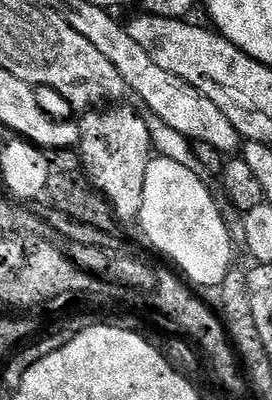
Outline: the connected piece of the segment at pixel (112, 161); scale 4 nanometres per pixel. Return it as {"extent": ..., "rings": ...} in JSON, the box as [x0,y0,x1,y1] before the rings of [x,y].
{"extent":[76,106,152,221],"rings":[[[106,106],[101,110],[90,110],[80,120],[82,136],[76,145],[86,176],[94,189],[110,204],[119,221],[131,220],[137,217],[144,202],[144,178],[148,174],[148,166],[152,159],[152,145],[150,142],[150,126],[147,117],[137,116],[130,108],[122,106]]]}

